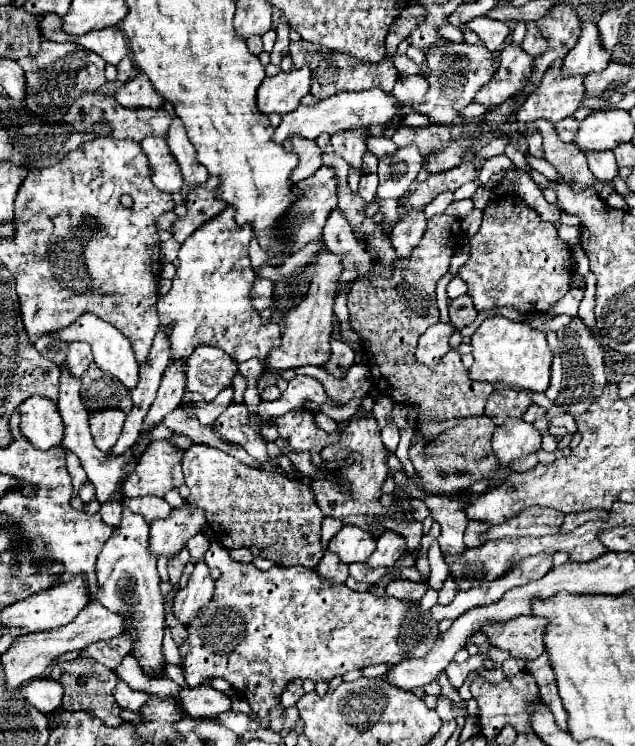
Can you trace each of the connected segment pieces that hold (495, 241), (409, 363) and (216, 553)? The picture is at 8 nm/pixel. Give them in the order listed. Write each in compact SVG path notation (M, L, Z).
M517 195L495 197L483 211L479 231L469 239L471 255L459 277L467 283L475 309L497 311L503 307L523 315L549 313L569 291L573 275L571 249L559 239L553 223L543 221Z
M433 215L427 221L427 229L411 257L403 263L395 263L393 269L375 265L373 273L369 279L359 277L353 281L351 291L347 293L347 307L351 315L351 327L361 335L367 359L369 359L369 369L375 379L377 389L393 397L397 403L409 403L419 409L419 421L423 419L447 419L447 417L471 417L471 415L483 415L485 403L489 395L493 393L493 385L489 383L475 383L469 379L467 369L463 367L461 355L456 351L449 351L439 362L434 370L427 369L415 361L415 347L419 337L435 323L439 323L439 309L435 301L435 285L437 281L447 273L449 261L455 253L453 247L457 247L463 241L465 233L461 229L461 219L455 219L451 215Z
M211 541L205 563L209 567L219 567L221 575L215 581L211 603L203 607L193 623L187 623L189 639L179 649L185 681L189 687L197 687L201 681L213 677L229 681L251 703L263 729L269 727L267 711L281 703L279 697L289 681L309 679L313 683L329 683L333 677L345 675L347 671L377 663L393 665L403 659L397 651L397 635L415 601L373 595L371 591L355 593L347 589L347 585L321 581L315 569L303 565L273 565L269 571L261 571L253 563L241 565L229 557L229 551L219 541Z

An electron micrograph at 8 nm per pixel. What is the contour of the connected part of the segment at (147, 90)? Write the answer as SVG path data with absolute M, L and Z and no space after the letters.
M139 73L131 81L127 81L115 93L115 99L123 107L129 107L129 109L137 109L137 107L161 107L163 105L163 97L157 95L157 91L151 87L151 81L143 73Z

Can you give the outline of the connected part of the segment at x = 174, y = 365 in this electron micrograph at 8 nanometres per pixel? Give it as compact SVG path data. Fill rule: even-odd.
M171 359L167 371L163 373L161 387L157 391L157 399L151 405L151 411L147 413L147 423L143 423L143 431L149 431L175 407L181 405L183 393L185 393L185 361L183 359Z

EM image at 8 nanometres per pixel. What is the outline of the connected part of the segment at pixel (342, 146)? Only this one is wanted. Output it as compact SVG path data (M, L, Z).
M365 127L359 129L347 129L341 133L335 133L335 137L331 137L331 145L335 149L335 155L343 157L349 167L357 173L361 173L361 157L367 151L365 147L365 135L363 135Z

